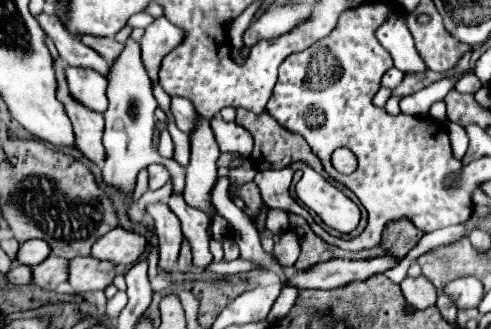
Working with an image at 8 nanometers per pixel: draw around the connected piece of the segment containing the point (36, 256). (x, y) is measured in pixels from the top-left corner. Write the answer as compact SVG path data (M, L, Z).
M29 240L19 246L17 262L25 266L35 266L47 256L49 256L49 244L45 244L45 240Z

